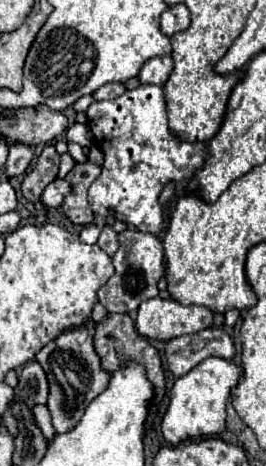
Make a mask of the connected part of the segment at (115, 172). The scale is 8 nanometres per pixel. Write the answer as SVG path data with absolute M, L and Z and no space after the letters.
M141 84L135 90L125 90L121 96L113 100L93 102L87 108L87 126L105 154L105 162L101 166L99 178L89 186L89 204L95 214L103 218L115 218L127 224L133 224L141 232L149 232L153 236L163 236L169 226L169 214L175 208L175 200L167 206L167 212L163 214L163 206L157 202L163 186L171 180L177 182L177 194L183 192L185 182L193 178L193 174L205 164L207 150L203 142L183 142L171 136L167 126L167 110L165 110L165 96L159 86L153 84Z

